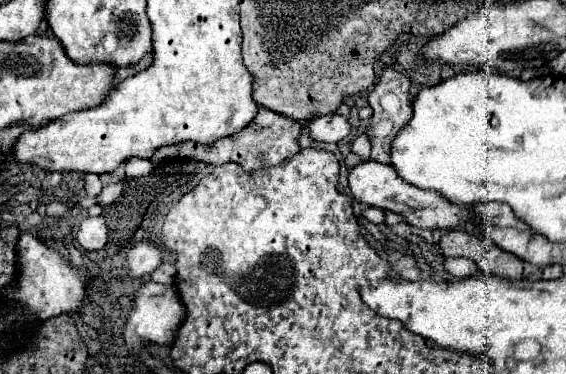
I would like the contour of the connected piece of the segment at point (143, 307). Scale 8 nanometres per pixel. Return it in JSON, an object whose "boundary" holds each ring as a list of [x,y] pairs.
{"boundary":[[[144,282],[140,286],[138,294],[134,296],[134,308],[128,316],[124,338],[132,344],[142,342],[142,340],[150,340],[156,344],[172,344],[176,328],[184,320],[184,314],[186,314],[186,310],[180,302],[176,288],[166,286],[166,284],[156,284],[156,282]]]}

